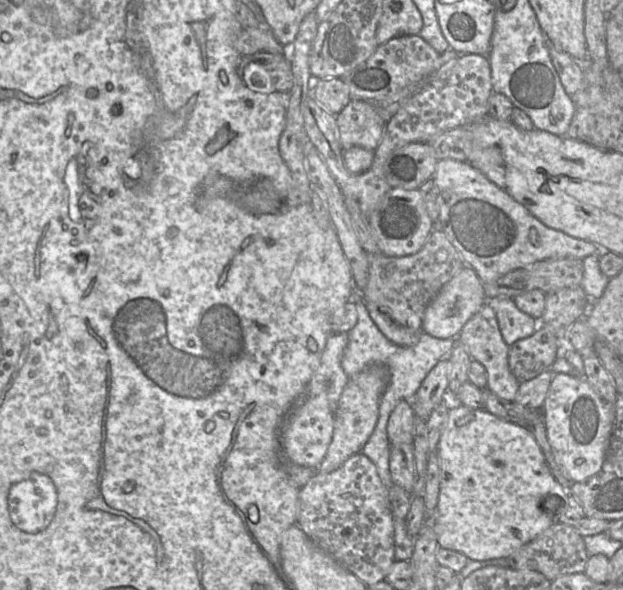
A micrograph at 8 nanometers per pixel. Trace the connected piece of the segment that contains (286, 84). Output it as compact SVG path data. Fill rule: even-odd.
M259 52L251 57L253 61L245 67L242 75L242 81L247 88L265 94L273 92L288 94L292 90L294 85L292 63L285 54ZM254 71L257 76L261 76L259 80L264 82L260 88L255 88L251 84Z

